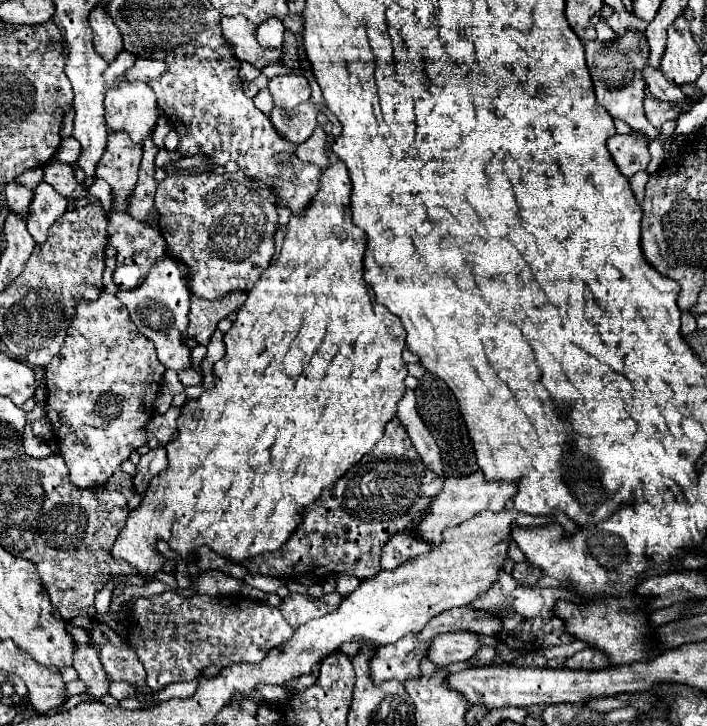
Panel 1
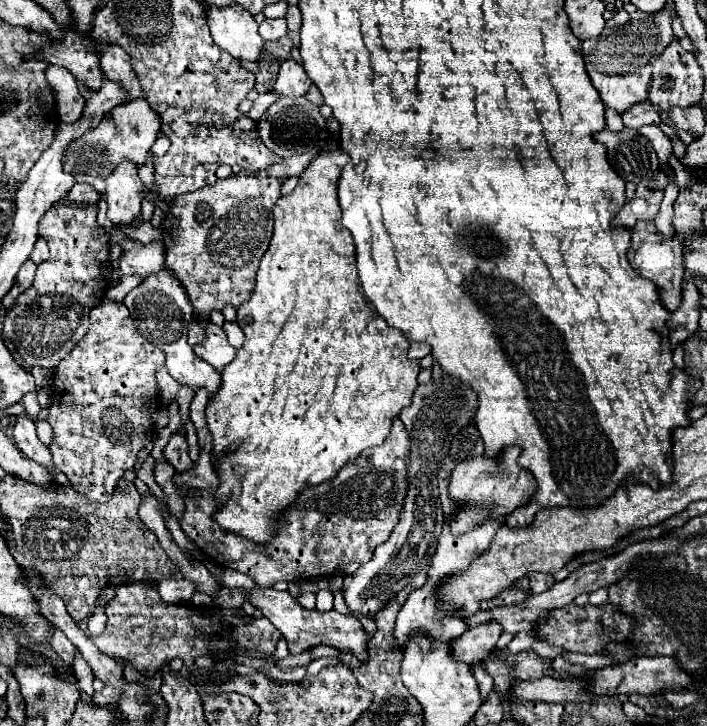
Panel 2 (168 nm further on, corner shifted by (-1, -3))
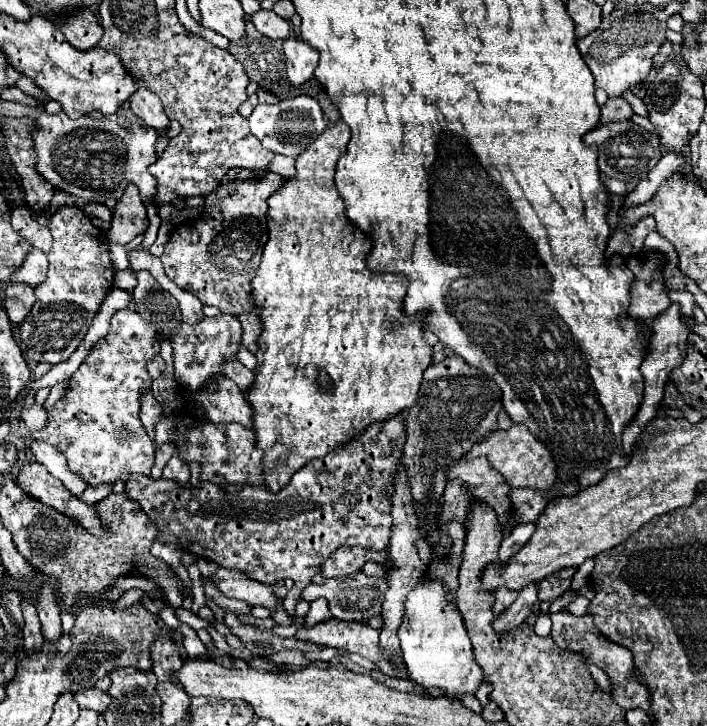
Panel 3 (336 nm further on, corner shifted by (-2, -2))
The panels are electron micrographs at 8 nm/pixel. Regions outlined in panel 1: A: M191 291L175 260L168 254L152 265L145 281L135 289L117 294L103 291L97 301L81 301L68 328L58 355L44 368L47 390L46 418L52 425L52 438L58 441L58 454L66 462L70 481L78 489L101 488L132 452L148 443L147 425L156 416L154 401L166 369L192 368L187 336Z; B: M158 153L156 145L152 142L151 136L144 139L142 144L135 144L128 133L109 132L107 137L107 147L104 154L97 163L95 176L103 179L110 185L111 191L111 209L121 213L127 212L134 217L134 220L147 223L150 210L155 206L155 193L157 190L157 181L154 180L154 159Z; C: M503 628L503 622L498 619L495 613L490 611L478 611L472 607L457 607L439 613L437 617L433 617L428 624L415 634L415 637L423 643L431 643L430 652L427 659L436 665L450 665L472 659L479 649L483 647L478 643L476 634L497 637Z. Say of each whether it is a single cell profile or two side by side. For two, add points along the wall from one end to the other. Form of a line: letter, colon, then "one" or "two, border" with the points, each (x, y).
A: two, border (117, 294), (117, 298), (126, 307), (131, 321), (154, 345), (157, 359), (166, 368)
B: two, border (141, 144), (142, 156), (139, 162), (138, 176), (130, 193), (127, 211)
C: two, border (475, 634), (469, 630), (446, 632), (437, 635), (431, 643)

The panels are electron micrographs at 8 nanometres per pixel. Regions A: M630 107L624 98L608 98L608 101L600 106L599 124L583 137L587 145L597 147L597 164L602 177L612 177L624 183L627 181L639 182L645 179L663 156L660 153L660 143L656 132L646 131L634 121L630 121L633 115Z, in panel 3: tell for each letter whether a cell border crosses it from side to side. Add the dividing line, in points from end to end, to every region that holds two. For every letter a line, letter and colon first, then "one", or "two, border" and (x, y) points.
A: two, border (629, 120), (614, 120), (599, 124)

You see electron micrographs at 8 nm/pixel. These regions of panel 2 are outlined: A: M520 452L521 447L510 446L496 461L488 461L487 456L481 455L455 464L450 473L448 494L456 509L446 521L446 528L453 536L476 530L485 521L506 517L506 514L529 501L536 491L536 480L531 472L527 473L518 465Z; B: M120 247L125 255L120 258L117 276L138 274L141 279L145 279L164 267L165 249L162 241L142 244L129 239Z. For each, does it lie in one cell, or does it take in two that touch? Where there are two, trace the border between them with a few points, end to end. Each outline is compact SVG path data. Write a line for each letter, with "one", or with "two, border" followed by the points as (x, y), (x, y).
A: one
B: one

